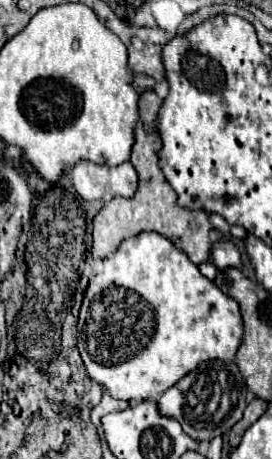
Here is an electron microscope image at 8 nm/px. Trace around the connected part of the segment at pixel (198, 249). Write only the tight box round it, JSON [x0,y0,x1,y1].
[92,89,210,265]

